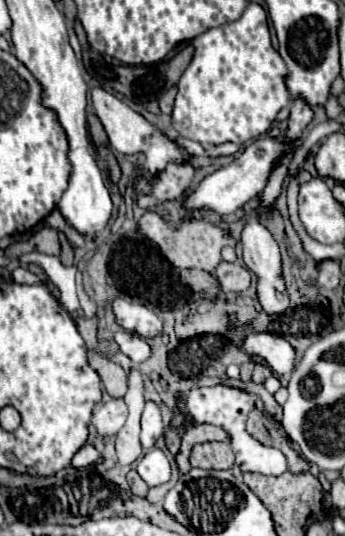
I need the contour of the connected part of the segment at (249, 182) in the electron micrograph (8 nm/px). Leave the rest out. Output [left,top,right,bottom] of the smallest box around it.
[184,135,304,215]

